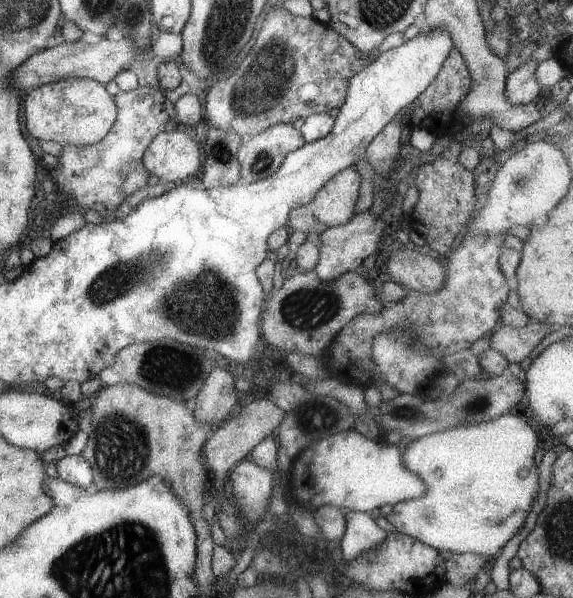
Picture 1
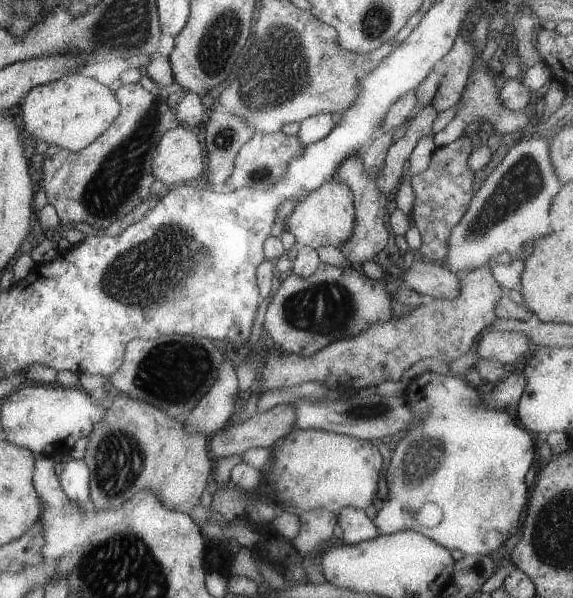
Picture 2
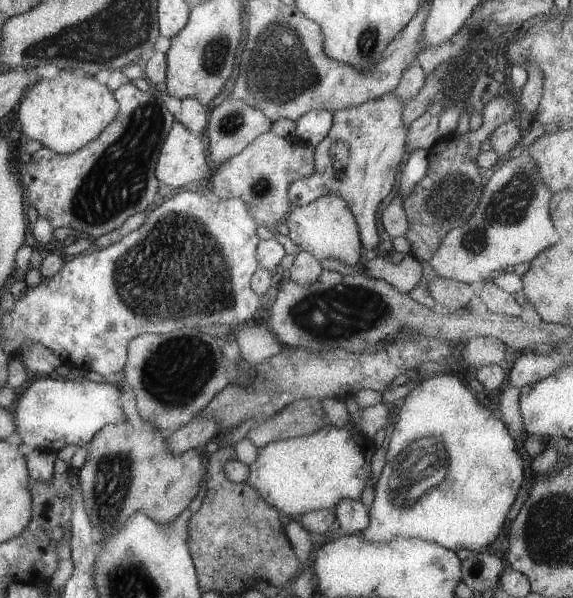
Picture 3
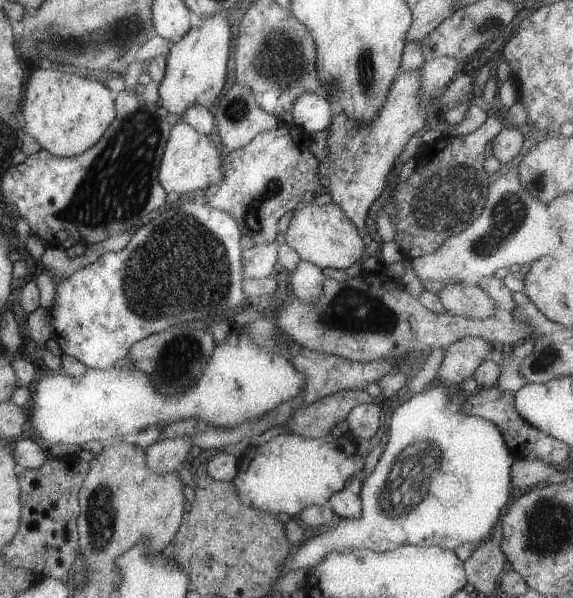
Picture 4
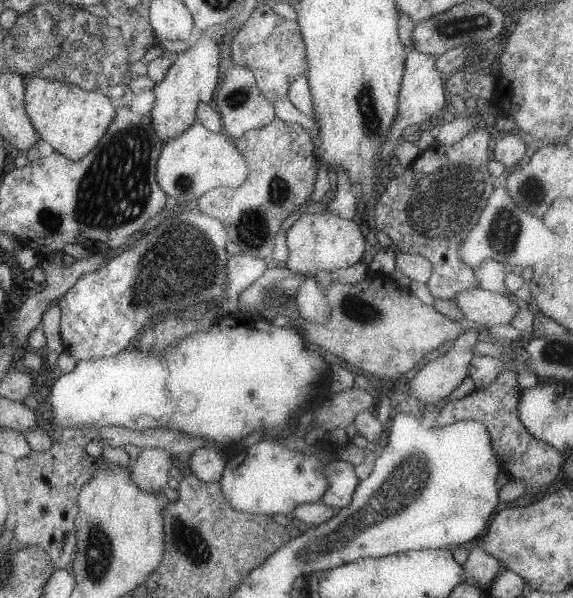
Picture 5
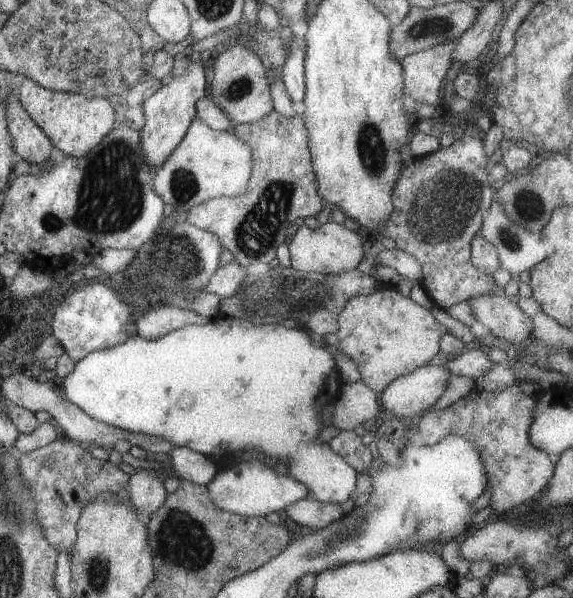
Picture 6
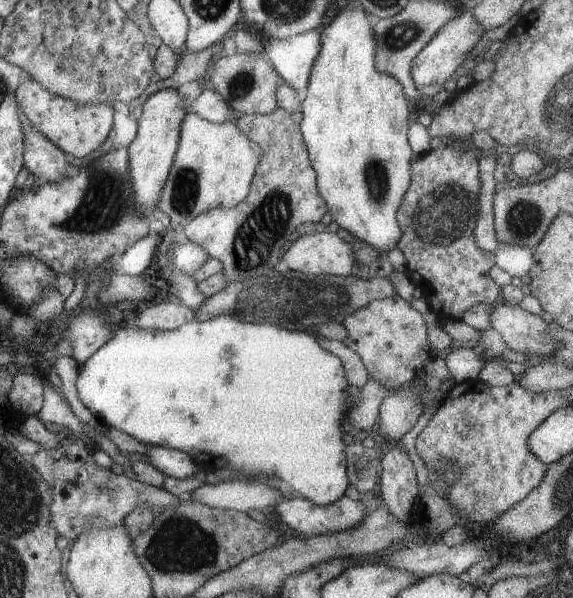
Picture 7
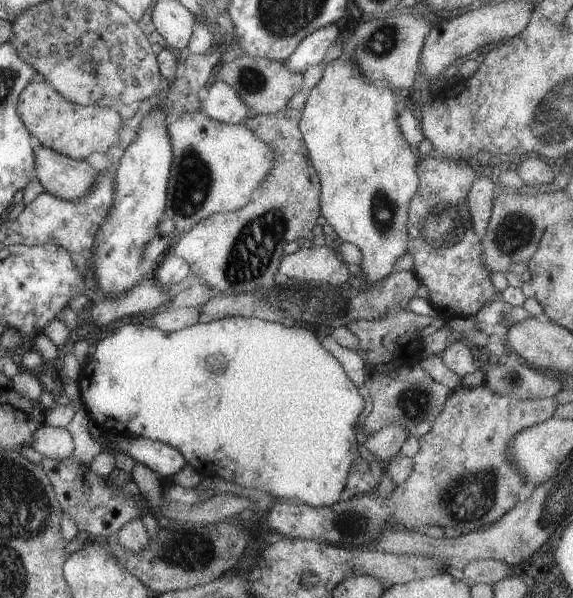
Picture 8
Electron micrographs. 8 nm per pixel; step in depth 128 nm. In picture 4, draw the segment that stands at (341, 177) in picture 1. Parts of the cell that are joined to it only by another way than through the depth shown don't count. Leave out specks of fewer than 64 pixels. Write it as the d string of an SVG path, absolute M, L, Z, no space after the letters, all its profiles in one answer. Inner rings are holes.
M308 202L306 207L291 217L284 232L284 242L297 252L300 261L311 263L320 270L324 268L343 270L363 254L366 239L333 202L321 207Z

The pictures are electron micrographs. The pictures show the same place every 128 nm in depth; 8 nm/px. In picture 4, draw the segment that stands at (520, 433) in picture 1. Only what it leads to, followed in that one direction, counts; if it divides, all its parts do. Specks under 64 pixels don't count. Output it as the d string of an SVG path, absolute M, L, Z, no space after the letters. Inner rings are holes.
M432 383L395 408L389 418L386 446L371 473L360 483L358 517L341 517L336 526L303 540L282 560L278 566L279 576L295 569L307 570L331 551L344 553L365 549L377 553L401 545L435 545L442 549L454 549L463 542L479 544L488 538L509 496L509 471L514 456L508 451L493 422L475 415L464 415L461 410L453 414L444 411L453 391Z

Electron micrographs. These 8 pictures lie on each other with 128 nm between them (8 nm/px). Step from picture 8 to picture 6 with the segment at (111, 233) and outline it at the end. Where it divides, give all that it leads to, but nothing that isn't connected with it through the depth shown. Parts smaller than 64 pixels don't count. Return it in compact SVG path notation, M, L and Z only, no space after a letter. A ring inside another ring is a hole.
M196 56L188 58L184 73L173 76L171 82L159 87L141 105L145 122L139 131L139 140L143 148L143 158L147 162L151 175L157 170L157 166L161 166L161 162L169 156L169 152L179 144L191 120L196 117L195 104L197 100L204 97L204 90L208 88L203 65L203 62Z

